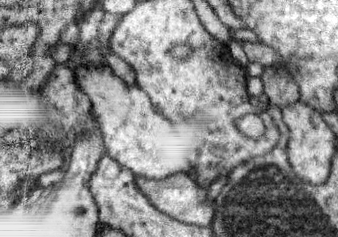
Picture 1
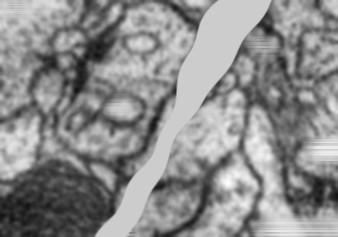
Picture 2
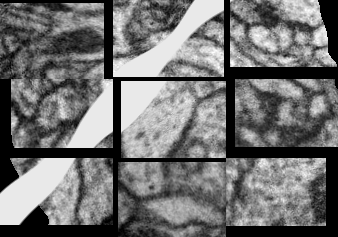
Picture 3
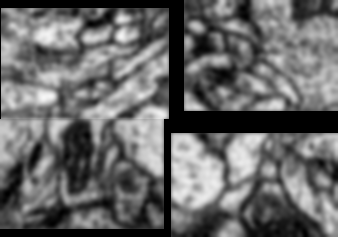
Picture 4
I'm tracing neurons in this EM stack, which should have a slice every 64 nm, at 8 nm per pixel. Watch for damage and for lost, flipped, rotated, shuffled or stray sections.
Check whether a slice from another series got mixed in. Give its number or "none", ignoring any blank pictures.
none

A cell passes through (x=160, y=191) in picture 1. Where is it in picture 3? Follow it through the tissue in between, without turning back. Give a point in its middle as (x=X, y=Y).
(x=103, y=191)

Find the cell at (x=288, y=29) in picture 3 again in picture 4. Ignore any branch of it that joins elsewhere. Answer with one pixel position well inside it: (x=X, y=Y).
(x=119, y=17)

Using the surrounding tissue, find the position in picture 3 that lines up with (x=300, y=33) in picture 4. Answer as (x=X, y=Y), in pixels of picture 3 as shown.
(x=281, y=191)

